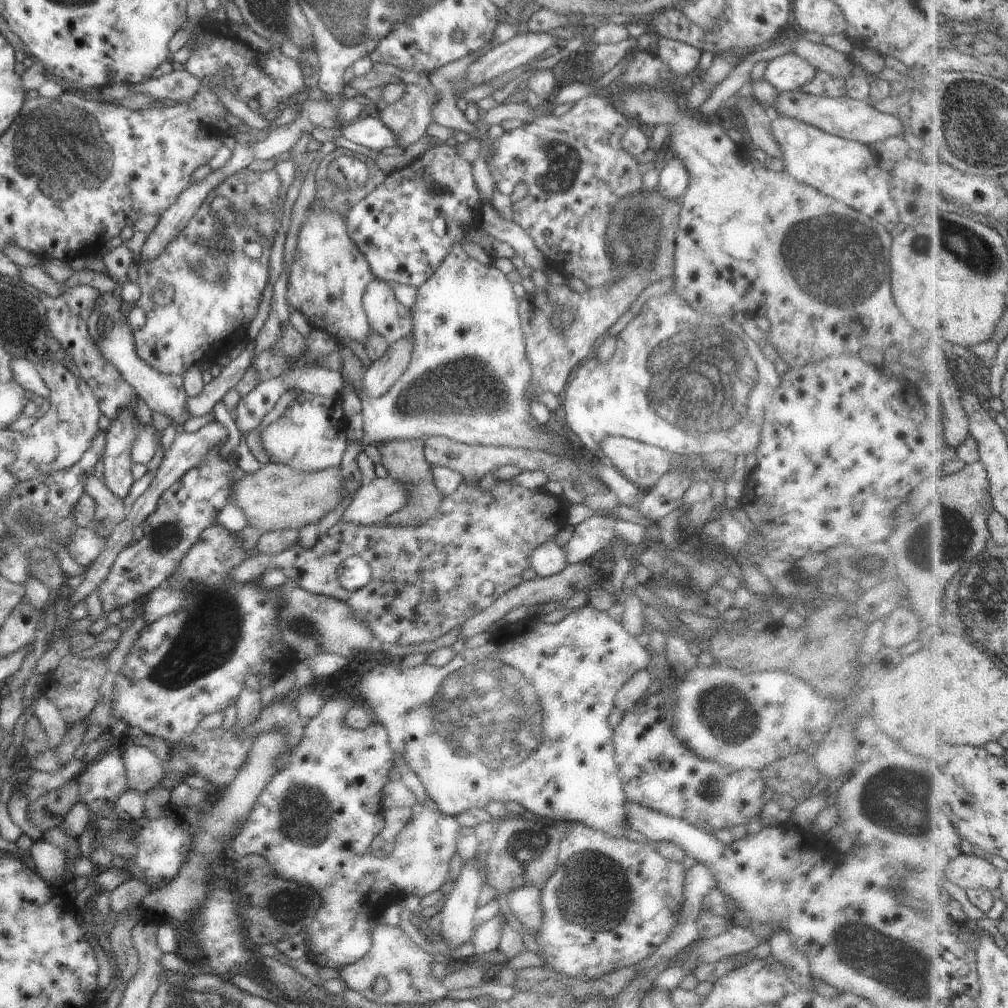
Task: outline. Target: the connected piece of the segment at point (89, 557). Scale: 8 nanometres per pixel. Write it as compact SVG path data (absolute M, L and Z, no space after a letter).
M92 526L76 527L67 544L75 562L85 568L92 564L105 547L106 537L101 537Z

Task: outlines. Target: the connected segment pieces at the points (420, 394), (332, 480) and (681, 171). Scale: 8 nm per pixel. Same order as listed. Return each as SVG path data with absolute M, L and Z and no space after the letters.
M466 238L455 242L434 274L418 287L416 302L411 308L415 345L406 370L384 394L366 397L361 402L363 432L370 437L366 443L378 446L396 439L447 436L469 445L518 446L518 449L569 453L572 457L578 457L574 462L583 473L594 479L600 478L592 467L593 461L601 461L600 456L590 451L587 455L576 451L575 445L581 445L577 439L570 440L561 431L550 430L532 417L527 387L533 370L519 319L519 298L512 289L514 283L492 263L482 264L471 258L464 249L465 242L468 242Z
M269 463L231 485L229 502L244 510L248 525L260 527L263 532L278 529L299 530L306 524L317 524L322 516L332 512L342 501L342 474L340 465L322 470L302 472L280 463Z
M663 157L660 163L658 189L667 199L682 198L690 177L689 170L680 157Z

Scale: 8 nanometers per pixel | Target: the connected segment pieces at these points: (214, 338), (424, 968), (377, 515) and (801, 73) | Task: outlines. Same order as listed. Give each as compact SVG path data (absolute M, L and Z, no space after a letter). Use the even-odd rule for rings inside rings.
M275 168L252 174L234 173L223 184L209 190L208 196L189 220L184 232L171 241L158 258L138 264L136 284L140 286L141 292L140 298L132 306L142 308L147 319L141 328L133 330L133 337L138 356L147 362L147 365L162 374L182 375L194 363L215 363L220 356L226 355L247 338L248 327L258 312L262 291L268 284L268 260L274 242L267 240L264 234L250 225L245 211L252 207L274 206L276 200L279 200L276 206L278 232L284 216L282 209L286 198L287 189L284 190L283 182ZM216 196L224 196L232 203L236 211L236 220L232 225L224 226L211 215L210 203ZM220 225L222 234L216 230ZM198 239L220 248L222 252L218 250L216 262L226 262L226 274L220 278L216 276L212 280L212 294L208 286L210 278L204 276L202 260L198 260L198 264L186 264L186 248ZM158 262L166 274L156 274L156 270L160 270Z
M378 923L371 930L371 947L370 950L356 962L337 969L338 978L342 979L349 989L362 993L366 998L384 1002L386 1005L394 1005L398 1003L423 1003L424 1001L433 1001L446 997L448 989L440 982L432 973L432 964L436 961L435 953L428 953L420 948L398 927L392 925L383 925ZM377 978L385 978L389 982L389 989L386 996L376 994L372 989L372 984Z
M376 477L357 490L341 520L355 525L382 524L384 519L406 504L408 495L403 483L390 477Z
M786 53L773 58L764 74L764 80L770 82L778 94L784 91L800 89L814 78L818 72L813 64L796 53Z

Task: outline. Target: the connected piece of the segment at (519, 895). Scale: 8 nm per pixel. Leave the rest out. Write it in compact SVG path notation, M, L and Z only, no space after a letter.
M523 886L511 891L503 900L505 909L517 918L530 935L536 933L543 923L543 908L541 907L541 888Z

